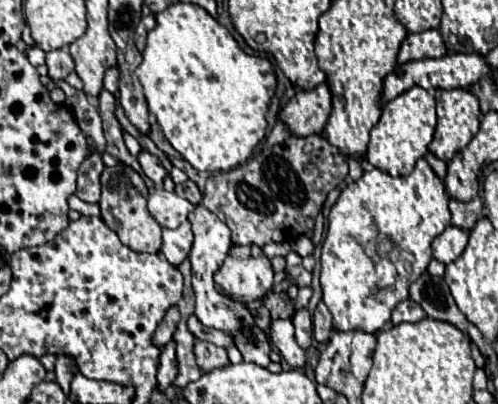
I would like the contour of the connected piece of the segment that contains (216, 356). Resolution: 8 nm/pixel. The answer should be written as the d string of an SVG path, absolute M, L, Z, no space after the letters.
M196 341L194 355L196 355L198 367L200 367L202 373L210 373L214 369L222 369L222 367L230 365L226 349L224 347L216 347L212 343L206 343L206 341Z

